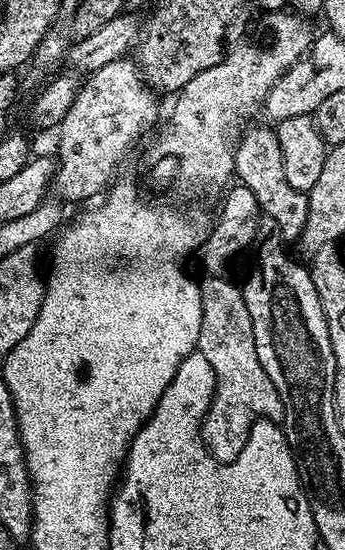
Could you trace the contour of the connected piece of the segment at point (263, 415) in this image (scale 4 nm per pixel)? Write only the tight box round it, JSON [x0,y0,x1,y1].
[197,278,285,464]

